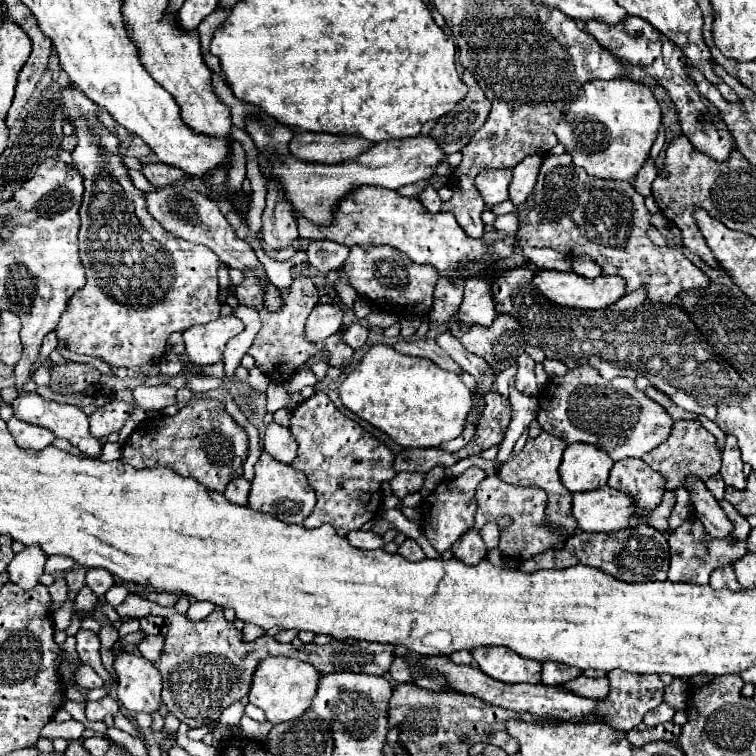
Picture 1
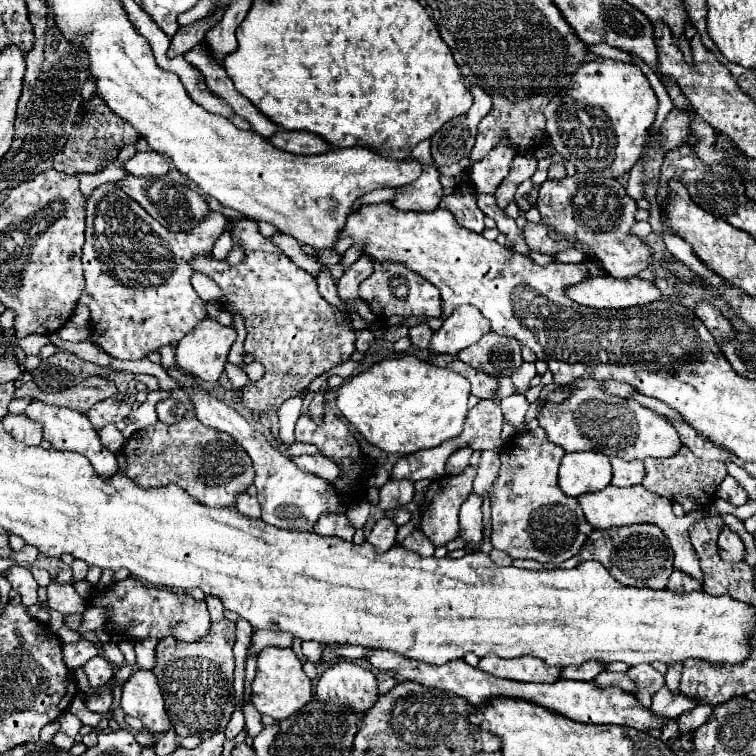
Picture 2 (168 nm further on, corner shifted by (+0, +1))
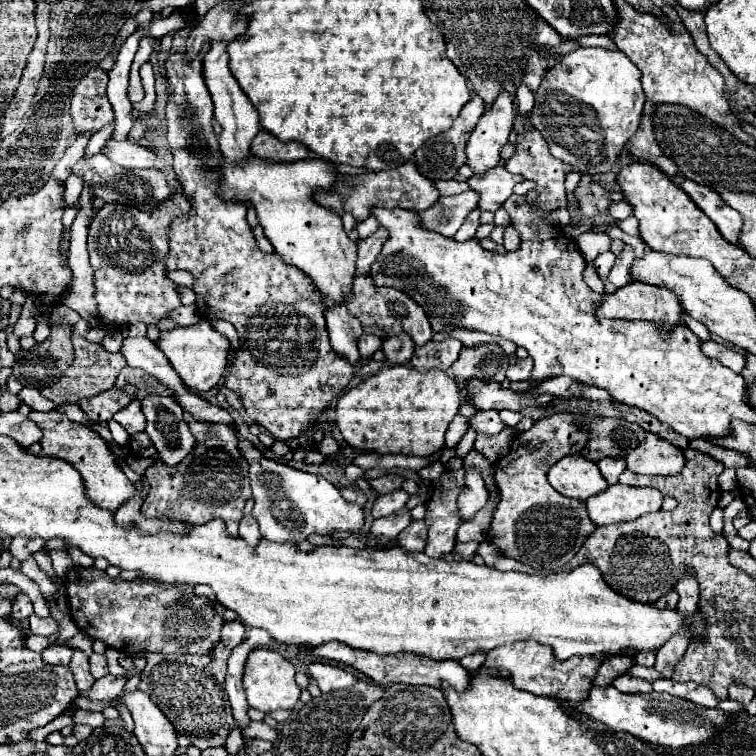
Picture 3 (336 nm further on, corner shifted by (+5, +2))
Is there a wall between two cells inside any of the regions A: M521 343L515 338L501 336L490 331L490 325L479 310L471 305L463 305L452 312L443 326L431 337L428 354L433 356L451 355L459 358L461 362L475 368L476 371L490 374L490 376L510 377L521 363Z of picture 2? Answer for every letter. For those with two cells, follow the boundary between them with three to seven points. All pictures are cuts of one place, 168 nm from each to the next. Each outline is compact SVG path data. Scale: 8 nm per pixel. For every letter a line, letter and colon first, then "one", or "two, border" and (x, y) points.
A: two, border (490, 331), (487, 331), (455, 356)

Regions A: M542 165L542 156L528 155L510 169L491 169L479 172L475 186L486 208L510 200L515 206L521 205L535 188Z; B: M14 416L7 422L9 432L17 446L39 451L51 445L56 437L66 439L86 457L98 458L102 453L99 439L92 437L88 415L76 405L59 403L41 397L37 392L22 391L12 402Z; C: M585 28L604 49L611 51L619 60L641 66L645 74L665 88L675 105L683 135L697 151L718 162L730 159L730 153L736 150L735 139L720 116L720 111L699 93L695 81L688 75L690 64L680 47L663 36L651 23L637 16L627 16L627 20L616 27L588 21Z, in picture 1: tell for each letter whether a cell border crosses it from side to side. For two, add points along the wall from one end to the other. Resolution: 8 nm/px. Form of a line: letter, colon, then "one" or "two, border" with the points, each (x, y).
A: two, border (512, 170), (512, 177), (507, 190), (509, 199)
B: two, border (14, 416), (28, 423), (48, 428), (56, 436)
C: one

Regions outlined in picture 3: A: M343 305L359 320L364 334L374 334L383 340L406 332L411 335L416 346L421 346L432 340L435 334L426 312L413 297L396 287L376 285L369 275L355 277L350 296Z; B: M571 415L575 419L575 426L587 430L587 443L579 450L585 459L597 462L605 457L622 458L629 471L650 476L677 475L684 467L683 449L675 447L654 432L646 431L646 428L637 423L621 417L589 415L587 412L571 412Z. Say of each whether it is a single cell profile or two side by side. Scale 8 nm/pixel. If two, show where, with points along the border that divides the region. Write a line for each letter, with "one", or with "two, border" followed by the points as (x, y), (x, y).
A: one
B: one

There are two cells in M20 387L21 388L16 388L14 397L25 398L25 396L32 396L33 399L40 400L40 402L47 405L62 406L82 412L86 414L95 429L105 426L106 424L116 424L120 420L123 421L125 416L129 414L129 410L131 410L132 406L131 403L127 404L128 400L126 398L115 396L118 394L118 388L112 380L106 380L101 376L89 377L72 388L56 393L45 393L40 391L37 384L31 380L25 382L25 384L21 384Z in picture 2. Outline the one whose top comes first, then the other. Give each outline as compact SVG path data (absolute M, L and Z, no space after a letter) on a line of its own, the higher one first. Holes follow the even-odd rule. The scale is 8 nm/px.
M101 376L89 377L78 385L56 393L45 393L40 391L35 382L29 380L16 388L14 397L25 398L32 396L47 405L62 406L71 410L86 413L94 404L102 402L117 393L117 386L112 380L106 380Z
M110 396L106 400L94 404L85 414L95 429L106 424L116 424L120 420L123 421L131 410L132 404L127 404L127 401L126 398L121 398L121 396Z

